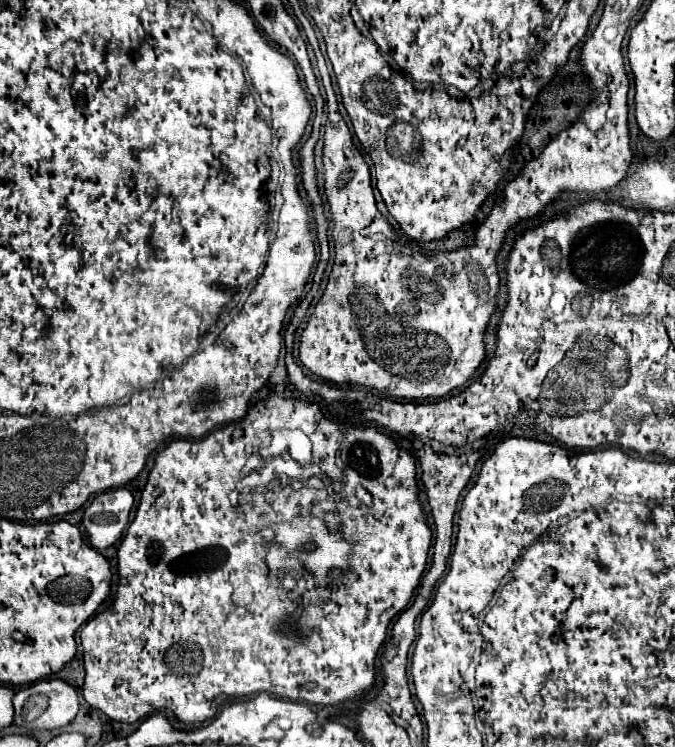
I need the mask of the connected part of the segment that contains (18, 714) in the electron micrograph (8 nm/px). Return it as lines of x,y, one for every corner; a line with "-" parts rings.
39,680
31,686
19,688
13,696
13,708
15,718
13,724
17,724
23,730
55,730
67,726
79,712
79,698
73,686
69,686
63,680

